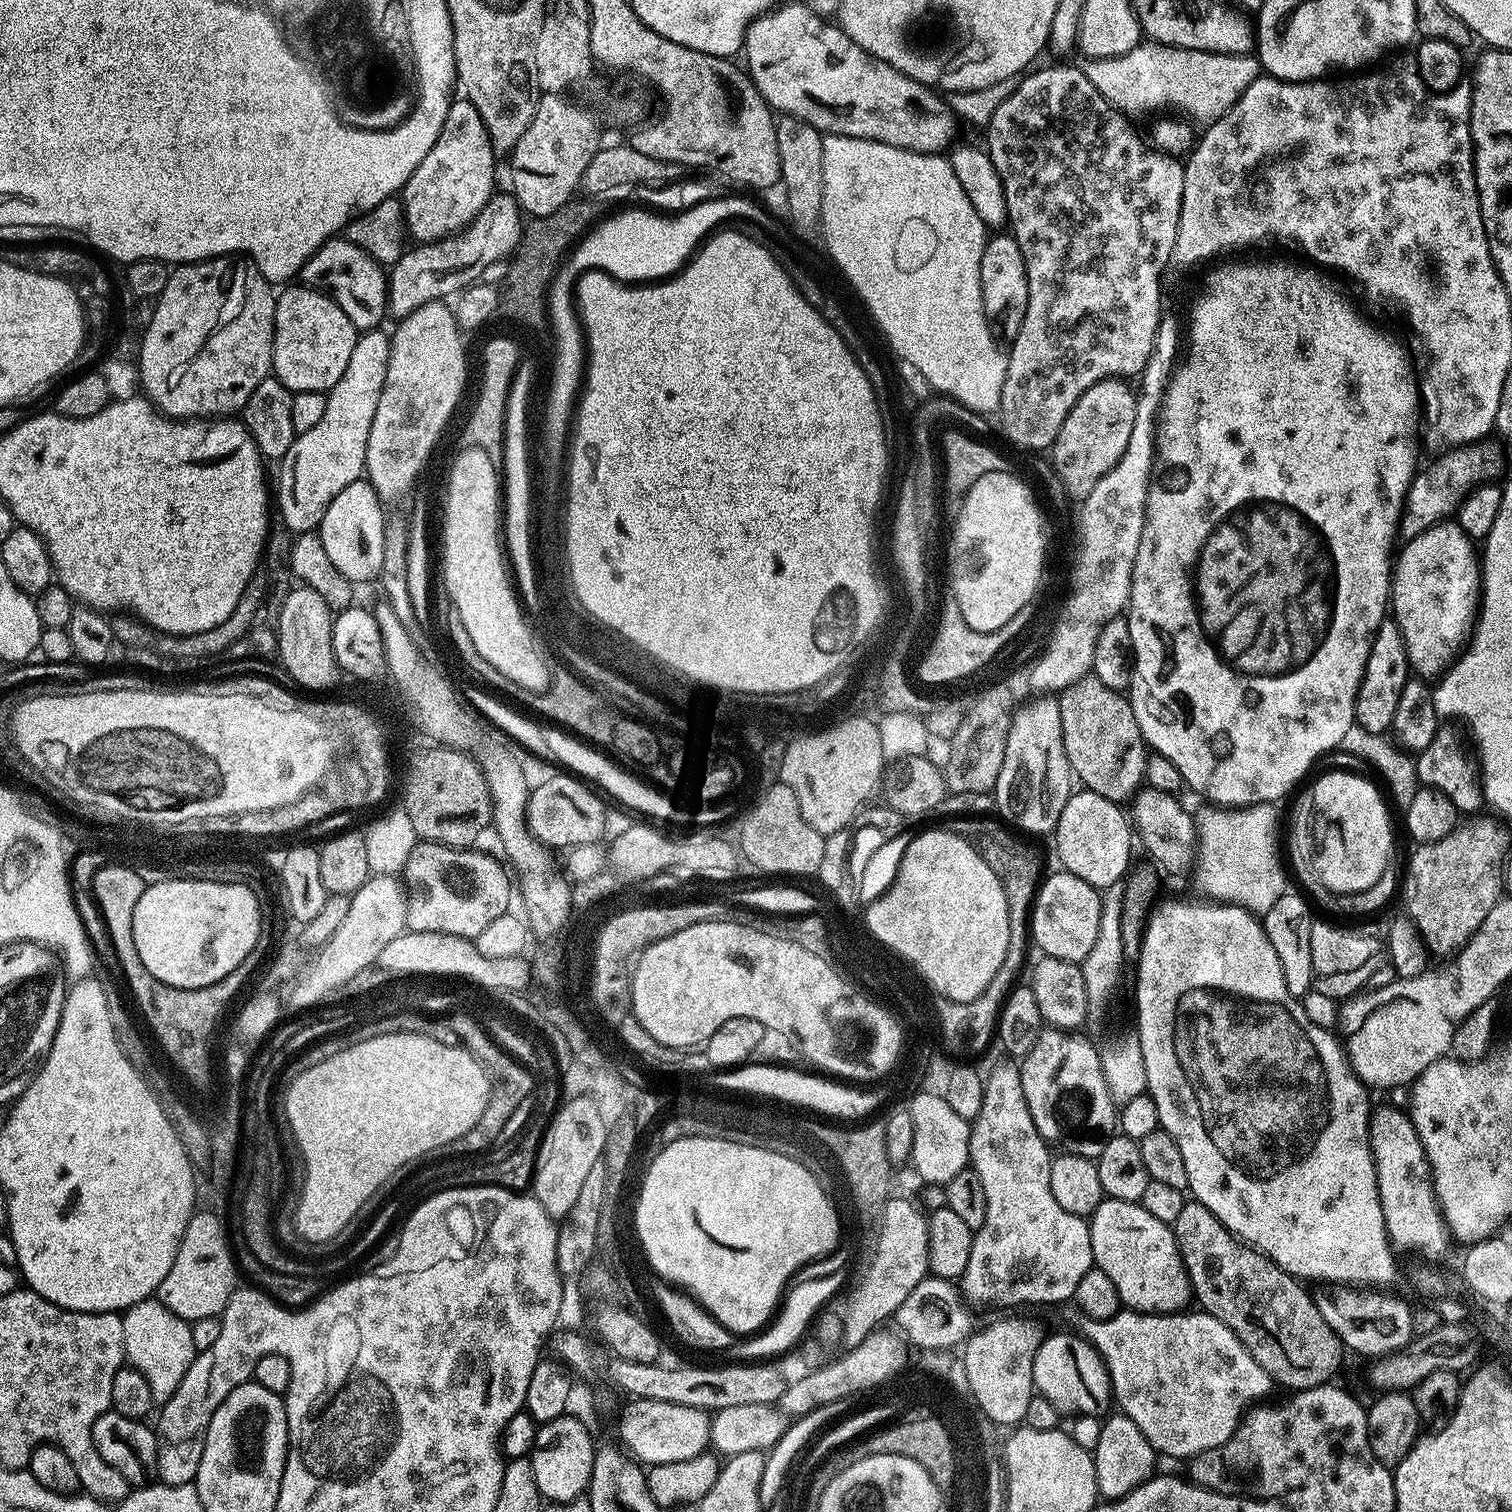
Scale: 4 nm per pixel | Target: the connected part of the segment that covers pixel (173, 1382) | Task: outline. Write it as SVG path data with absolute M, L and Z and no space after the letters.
M155 1298L138 1302L134 1307L127 1309L123 1313L123 1317L124 1354L127 1363L142 1374L142 1378L150 1386L150 1394L152 1395L153 1401L163 1402L169 1400L174 1394L174 1390L178 1390L178 1382L182 1382L186 1370L190 1370L192 1359L196 1357L197 1351L194 1346L194 1338L192 1337L191 1323L182 1318L178 1318L178 1314L166 1310L166 1306L162 1306L159 1300Z

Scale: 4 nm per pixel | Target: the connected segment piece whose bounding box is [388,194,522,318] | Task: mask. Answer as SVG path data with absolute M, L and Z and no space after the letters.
M494 194L459 232L443 240L420 242L412 246L416 248L409 247L390 268L388 312L396 318L403 318L430 300L444 300L451 292L459 293L477 283L486 266L499 264L512 256L522 231L520 216L522 209L515 196Z

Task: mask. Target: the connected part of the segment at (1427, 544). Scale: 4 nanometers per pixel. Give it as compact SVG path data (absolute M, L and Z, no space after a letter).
M1441 522L1407 541L1392 570L1390 612L1406 646L1408 667L1420 676L1443 677L1465 651L1482 603L1482 564L1474 541L1455 522Z

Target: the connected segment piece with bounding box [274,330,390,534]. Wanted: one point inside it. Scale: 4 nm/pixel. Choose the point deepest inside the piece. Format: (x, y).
(321, 462)

